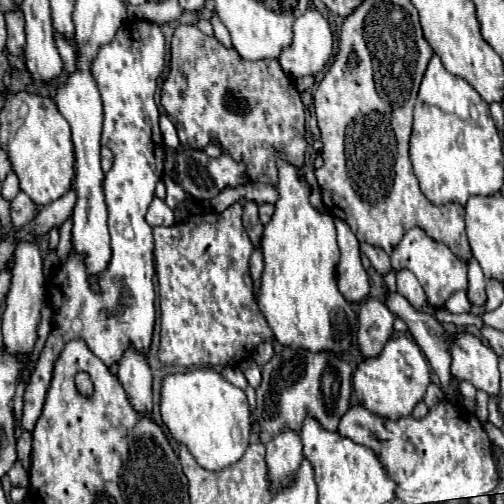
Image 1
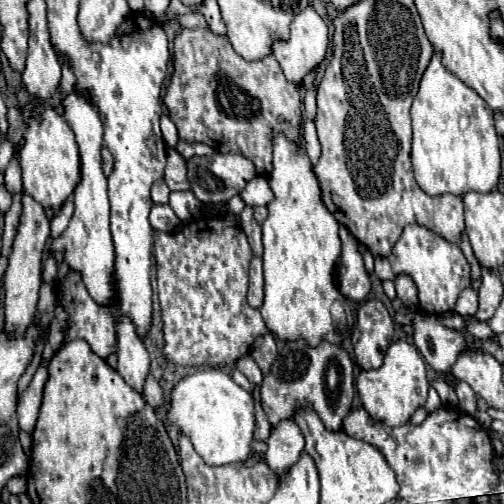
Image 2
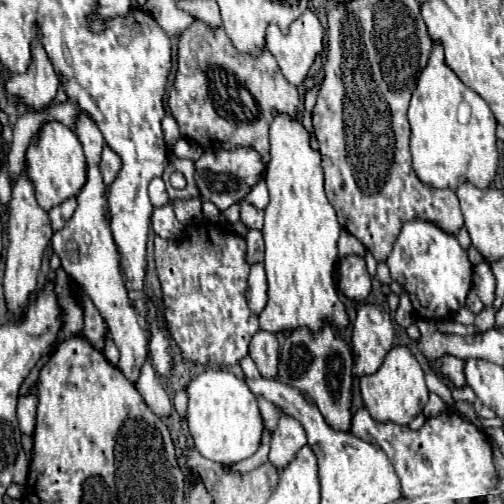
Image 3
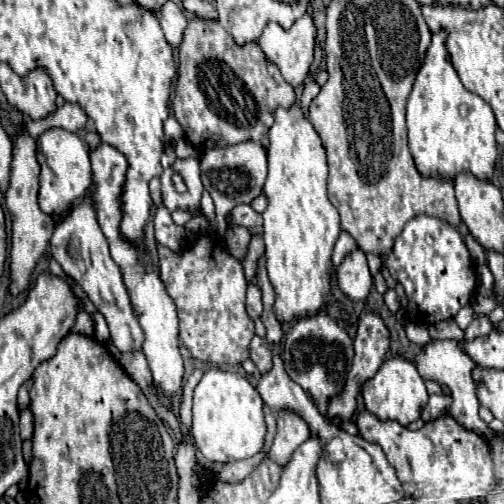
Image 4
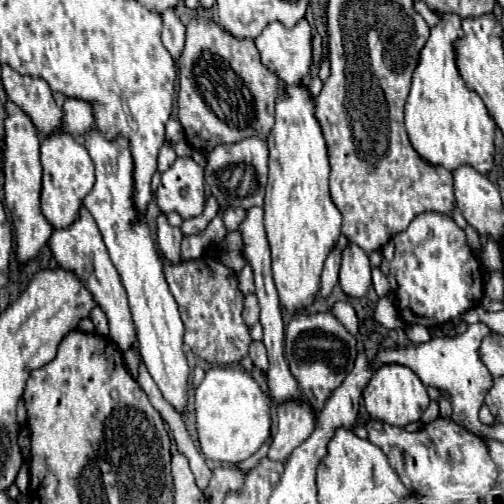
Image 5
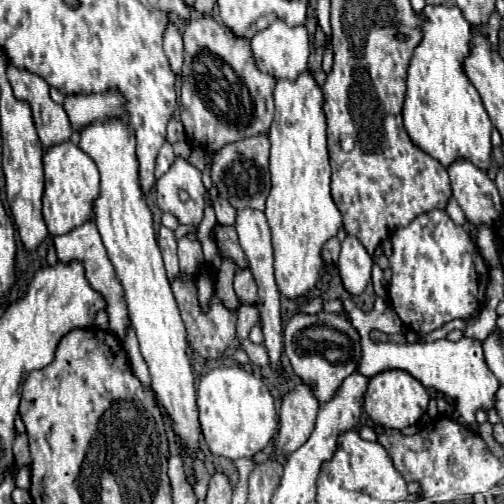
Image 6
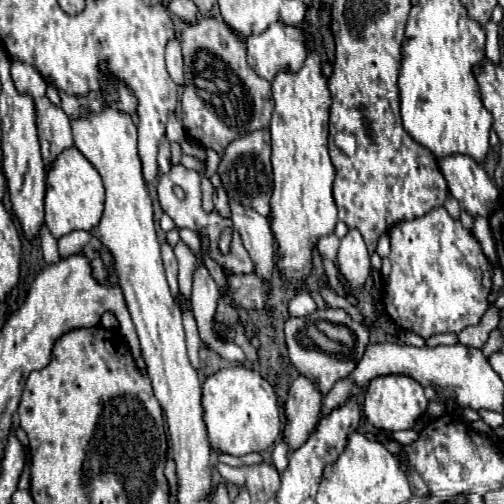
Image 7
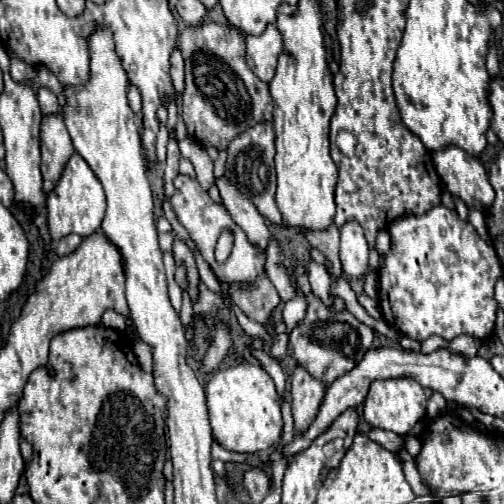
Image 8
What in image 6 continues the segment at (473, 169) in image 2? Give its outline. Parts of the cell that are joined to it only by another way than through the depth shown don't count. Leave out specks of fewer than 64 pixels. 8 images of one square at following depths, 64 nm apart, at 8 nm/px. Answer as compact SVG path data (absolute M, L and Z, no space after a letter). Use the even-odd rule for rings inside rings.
M426 4L422 10L422 40L414 48L406 76L406 100L404 100L404 128L412 142L442 166L458 158L466 158L478 168L490 166L492 154L492 122L478 90L464 72L464 60L474 48L476 30L464 20L464 14L456 6Z

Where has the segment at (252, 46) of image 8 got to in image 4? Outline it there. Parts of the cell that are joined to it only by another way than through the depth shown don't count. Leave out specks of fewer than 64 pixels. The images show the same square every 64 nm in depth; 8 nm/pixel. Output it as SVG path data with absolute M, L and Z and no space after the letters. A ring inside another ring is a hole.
M304 14L300 20L294 22L294 26L290 30L284 30L280 24L276 22L270 22L258 44L266 56L266 60L274 66L278 66L280 74L284 76L284 80L290 84L290 86L300 86L304 82L304 78L308 76L308 70L310 70L310 64L314 60L314 40L316 40L316 26L312 22L312 18L308 14Z

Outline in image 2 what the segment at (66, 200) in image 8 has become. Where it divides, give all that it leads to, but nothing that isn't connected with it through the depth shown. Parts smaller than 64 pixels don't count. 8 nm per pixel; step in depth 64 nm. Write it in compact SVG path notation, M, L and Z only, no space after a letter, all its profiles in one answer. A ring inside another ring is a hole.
M32 106L22 110L10 108L8 110L10 130L8 136L16 144L20 138L26 138L26 144L20 150L20 166L22 166L22 186L24 190L44 208L58 208L64 204L68 196L72 196L74 188L80 182L80 150L74 138L74 132L66 124L66 120L56 114L50 106L40 108L34 112Z

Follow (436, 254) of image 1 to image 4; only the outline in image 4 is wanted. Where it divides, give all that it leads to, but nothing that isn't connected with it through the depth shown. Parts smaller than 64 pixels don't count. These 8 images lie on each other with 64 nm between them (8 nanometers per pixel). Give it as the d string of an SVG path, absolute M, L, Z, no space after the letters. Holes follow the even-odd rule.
M428 214L416 216L404 226L402 234L394 240L386 266L406 292L406 318L414 324L432 326L454 318L458 310L470 306L476 292L476 272L462 234L450 222Z

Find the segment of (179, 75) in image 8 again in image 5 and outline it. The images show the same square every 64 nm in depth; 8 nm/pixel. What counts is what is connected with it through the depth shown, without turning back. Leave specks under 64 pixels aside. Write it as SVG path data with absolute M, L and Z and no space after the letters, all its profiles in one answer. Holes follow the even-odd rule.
M168 8L168 12L162 12L162 18L164 18L162 42L170 56L174 58L174 62L178 62L184 50L184 24L176 16L176 12L172 12L172 8Z

